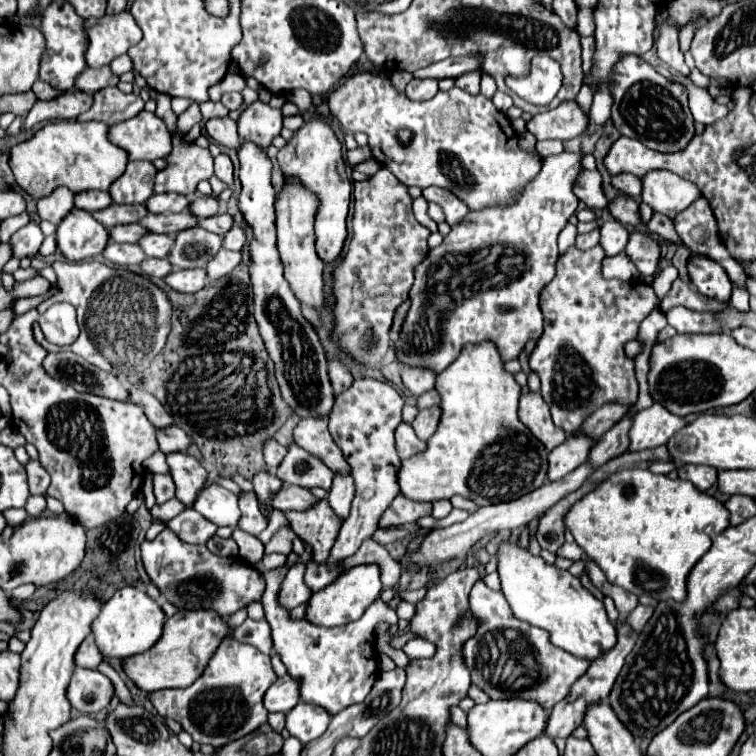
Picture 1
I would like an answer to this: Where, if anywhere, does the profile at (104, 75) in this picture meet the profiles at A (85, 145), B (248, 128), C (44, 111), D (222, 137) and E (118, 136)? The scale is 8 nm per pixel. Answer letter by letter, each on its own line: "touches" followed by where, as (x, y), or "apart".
A: apart
B: apart
C: touches (82, 90)
D: apart
E: apart

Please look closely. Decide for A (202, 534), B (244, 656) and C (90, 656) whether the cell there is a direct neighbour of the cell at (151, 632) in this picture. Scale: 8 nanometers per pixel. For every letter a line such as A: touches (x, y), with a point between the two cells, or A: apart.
A: apart
B: apart
C: touches (98, 647)

